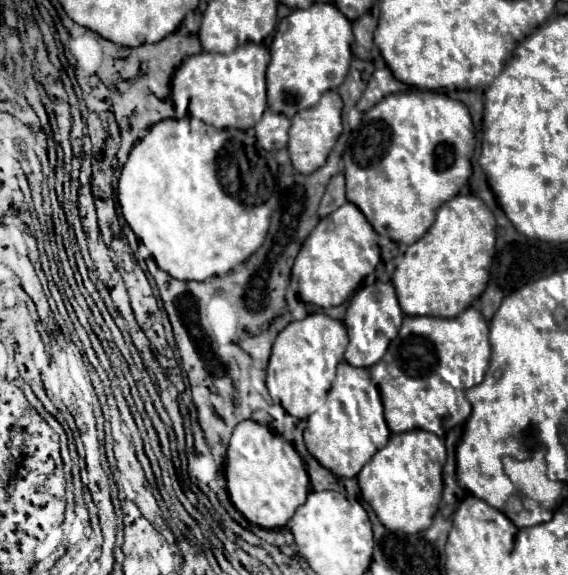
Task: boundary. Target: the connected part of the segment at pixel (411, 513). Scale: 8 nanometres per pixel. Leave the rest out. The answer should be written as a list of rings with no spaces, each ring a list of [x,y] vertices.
[[[410,430],[410,432],[402,432],[402,434],[392,434],[388,444],[382,450],[378,450],[370,458],[370,462],[362,468],[362,472],[358,474],[362,498],[372,506],[378,520],[388,530],[404,532],[404,534],[418,534],[432,524],[432,518],[438,510],[442,498],[442,466],[444,466],[444,462],[446,462],[444,439],[434,436],[432,432]]]

